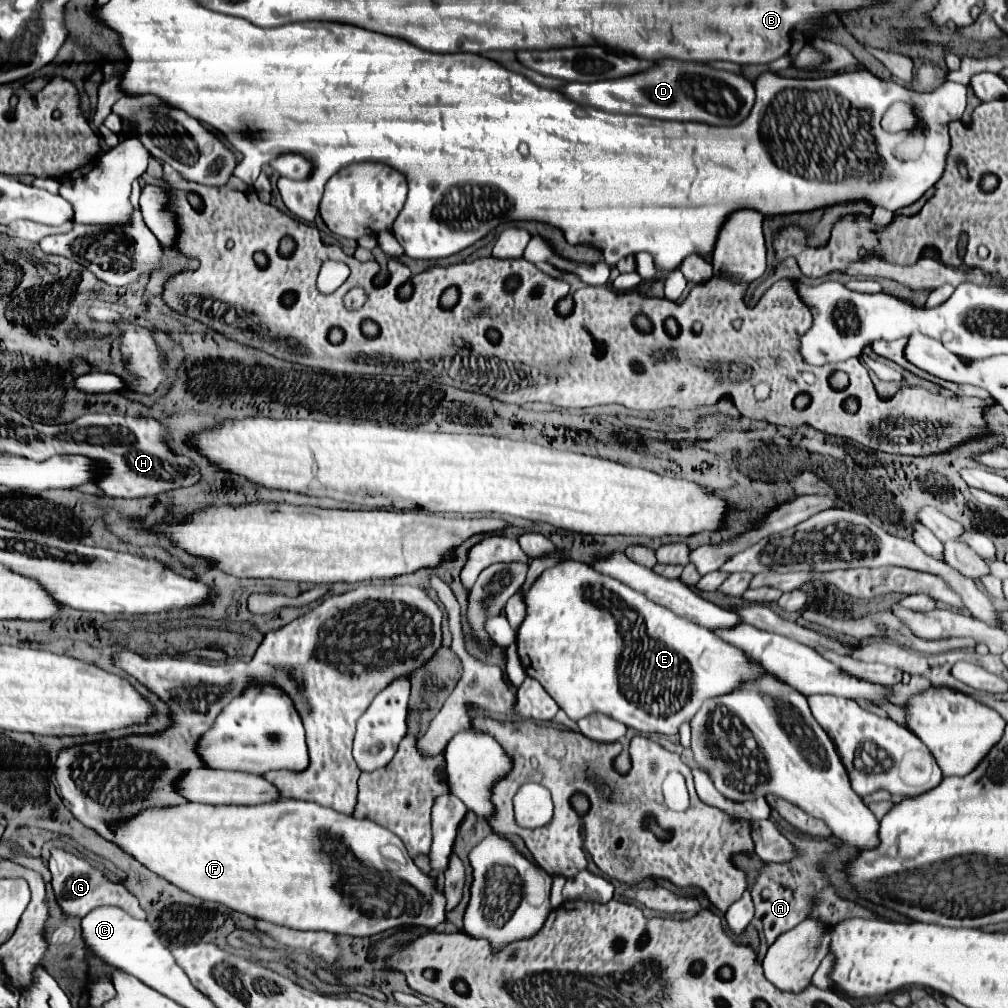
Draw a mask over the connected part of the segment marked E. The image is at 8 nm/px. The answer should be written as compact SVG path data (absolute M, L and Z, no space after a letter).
M560 561L546 569L530 591L524 593L524 601L528 615L516 639L520 661L528 677L540 681L572 721L602 713L642 733L674 735L678 725L692 719L706 699L732 693L766 673L760 663L720 639L714 631L678 617L670 609L656 605L646 595L614 577L598 573L586 563Z

